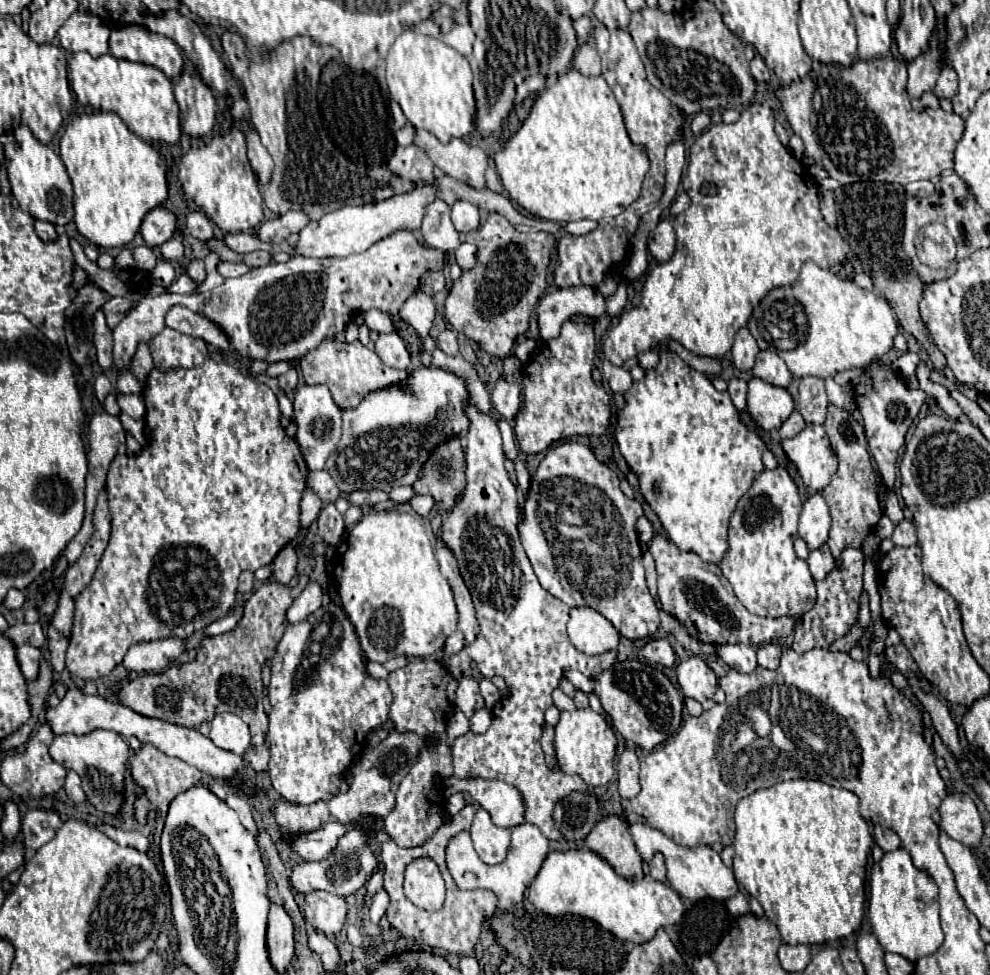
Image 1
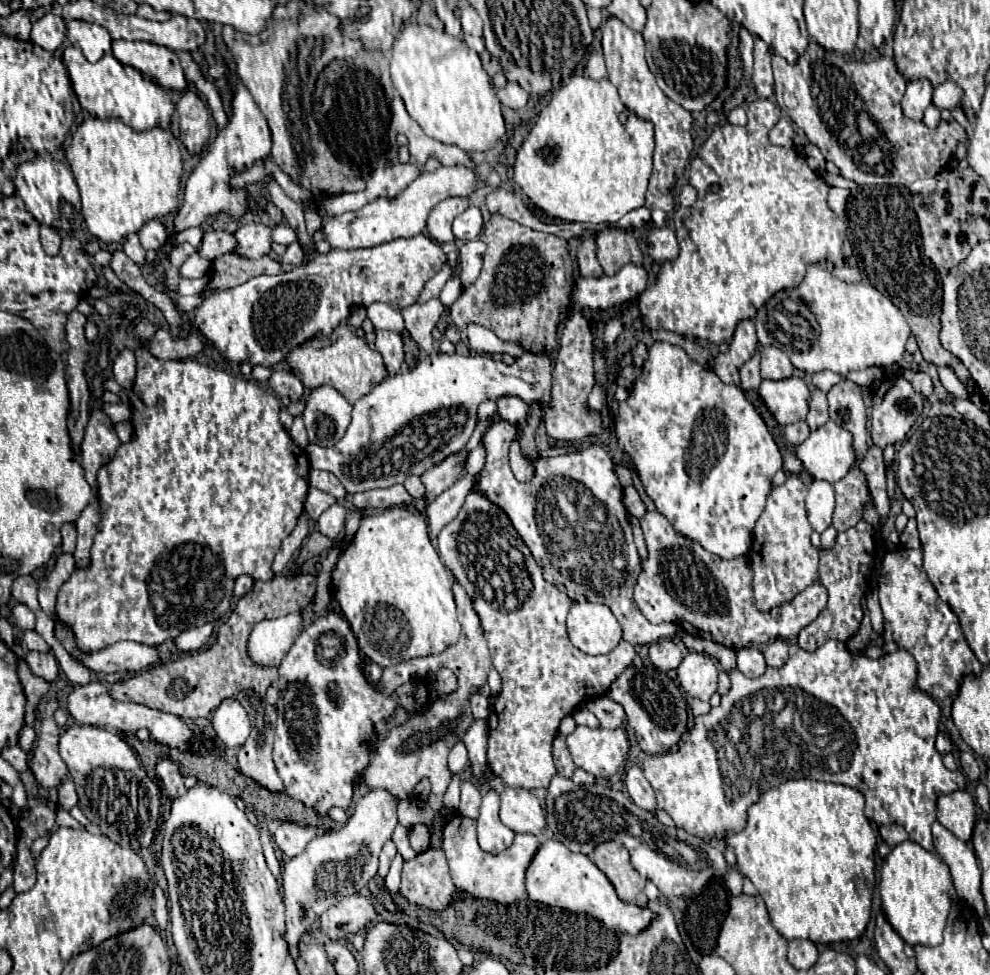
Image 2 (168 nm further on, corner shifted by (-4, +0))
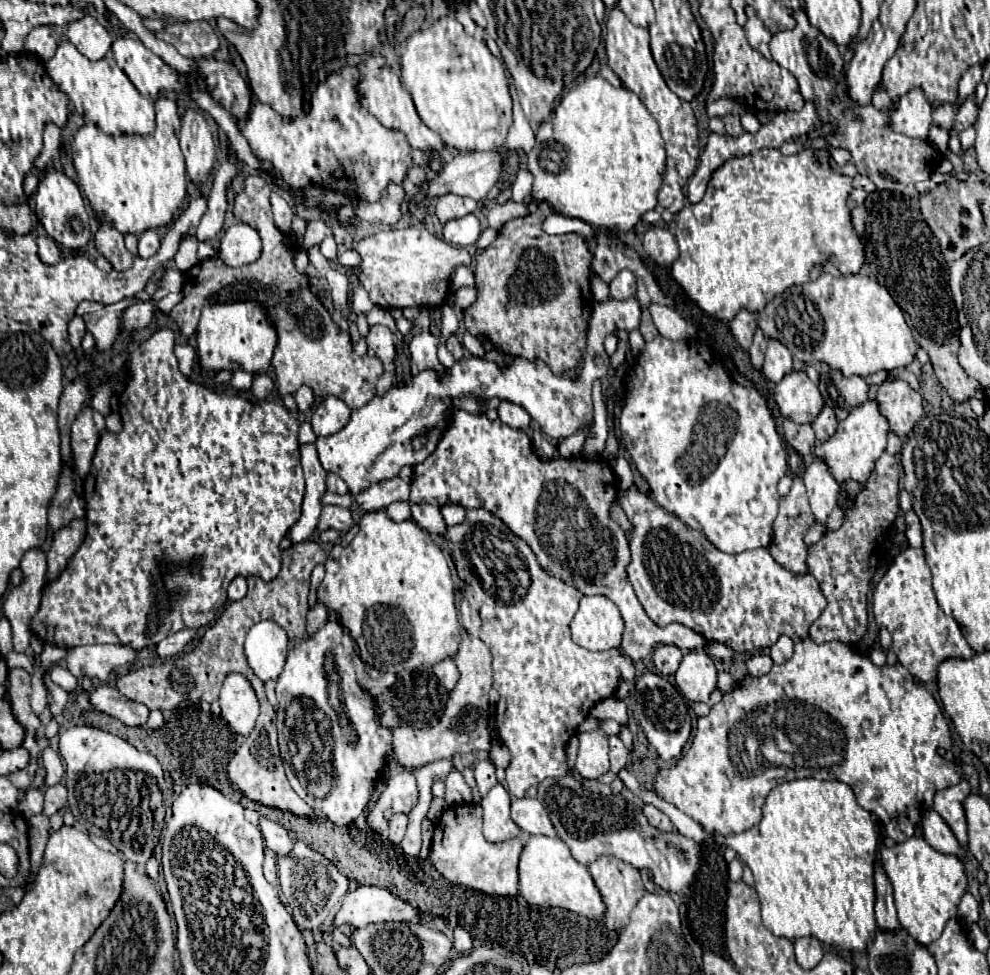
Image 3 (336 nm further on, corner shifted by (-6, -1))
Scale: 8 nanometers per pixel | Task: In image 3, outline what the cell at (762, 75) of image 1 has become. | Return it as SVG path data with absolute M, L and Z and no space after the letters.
M751 7L745 9L747 11L747 25L745 25L745 35L747 35L747 41L749 45L759 51L767 61L771 61L771 51L769 51L769 41L771 41L771 33L763 27L763 23L757 19L755 11Z

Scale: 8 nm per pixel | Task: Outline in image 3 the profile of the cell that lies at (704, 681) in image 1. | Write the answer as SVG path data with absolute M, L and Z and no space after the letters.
M691 651L675 671L675 683L689 701L707 701L717 687L717 669L705 651Z

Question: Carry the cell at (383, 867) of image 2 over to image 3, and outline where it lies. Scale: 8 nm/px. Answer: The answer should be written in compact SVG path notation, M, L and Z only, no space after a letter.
M399 813L399 815L391 817L391 823L389 823L389 843L393 843L393 845L401 843L401 839L405 837L407 823L409 823L407 813Z

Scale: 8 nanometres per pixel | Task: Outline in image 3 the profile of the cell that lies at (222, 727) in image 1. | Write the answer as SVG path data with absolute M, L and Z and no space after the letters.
M231 673L223 681L219 705L221 717L231 725L237 735L249 735L253 731L259 715L259 703L251 683L243 675Z

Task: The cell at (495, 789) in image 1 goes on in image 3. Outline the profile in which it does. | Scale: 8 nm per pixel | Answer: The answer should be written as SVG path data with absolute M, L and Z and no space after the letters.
M529 797L513 799L511 801L511 819L527 835L555 837L555 827L549 821L547 809L537 799L529 799Z

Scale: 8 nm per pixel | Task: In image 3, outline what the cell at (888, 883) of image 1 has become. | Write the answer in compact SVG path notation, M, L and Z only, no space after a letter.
M917 835L903 843L897 843L891 849L883 849L881 861L893 885L901 927L921 945L929 945L939 939L945 923L957 913L957 905L967 891L967 875L963 863L953 855L935 851L929 843L925 843L923 837Z

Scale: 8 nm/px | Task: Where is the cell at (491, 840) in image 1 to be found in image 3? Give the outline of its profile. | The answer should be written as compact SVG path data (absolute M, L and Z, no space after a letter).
M499 783L483 797L483 837L489 843L501 843L521 833L521 829L509 817L509 805L509 793Z

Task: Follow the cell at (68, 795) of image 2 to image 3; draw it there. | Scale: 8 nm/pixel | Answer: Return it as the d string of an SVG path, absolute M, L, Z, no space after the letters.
M61 783L49 787L47 793L45 793L45 809L43 809L43 813L47 817L51 817L53 813L63 809L65 805L67 805L67 787L61 785Z

